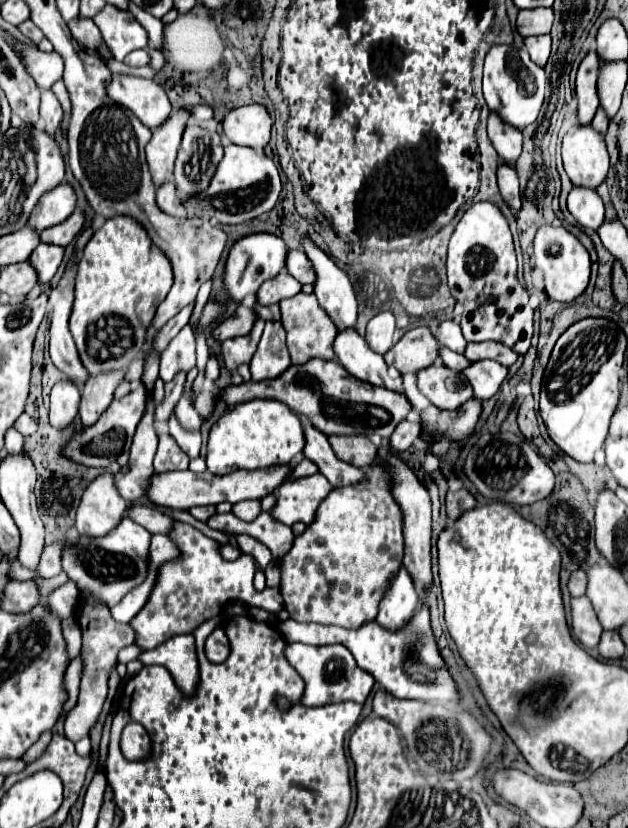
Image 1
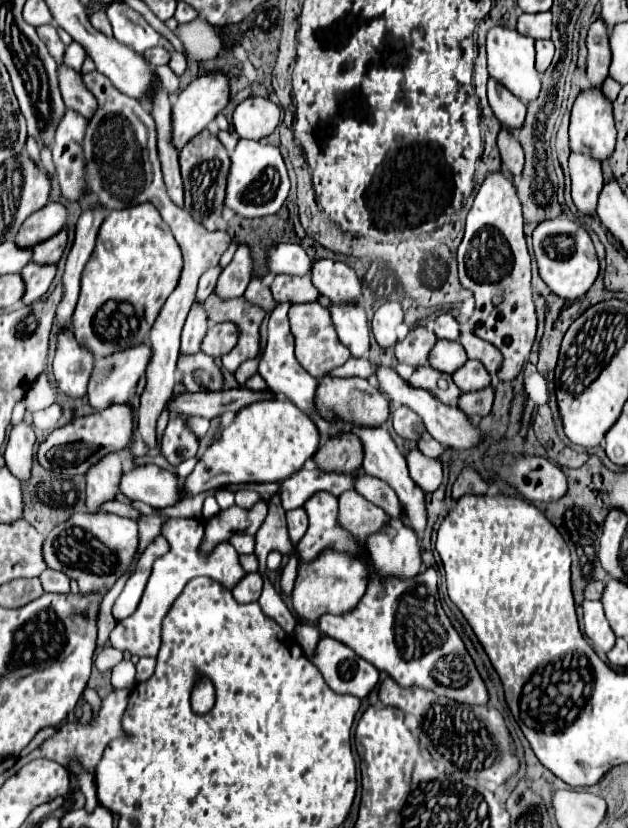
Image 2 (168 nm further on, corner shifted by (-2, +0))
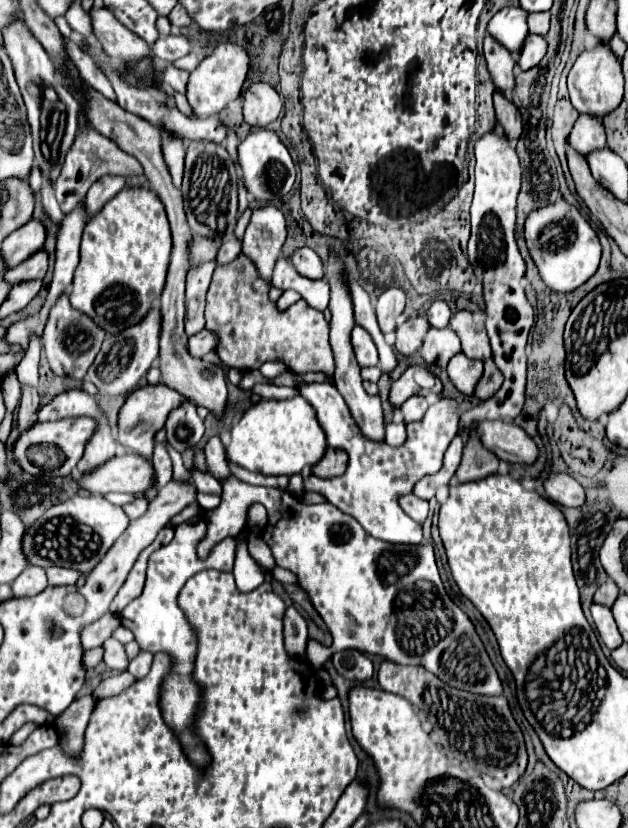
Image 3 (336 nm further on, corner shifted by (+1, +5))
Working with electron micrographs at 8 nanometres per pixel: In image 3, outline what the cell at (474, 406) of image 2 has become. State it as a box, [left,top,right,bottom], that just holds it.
[474,360,502,400]

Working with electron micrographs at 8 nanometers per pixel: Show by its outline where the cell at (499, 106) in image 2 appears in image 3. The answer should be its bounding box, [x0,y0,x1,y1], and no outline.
[484,32,516,94]

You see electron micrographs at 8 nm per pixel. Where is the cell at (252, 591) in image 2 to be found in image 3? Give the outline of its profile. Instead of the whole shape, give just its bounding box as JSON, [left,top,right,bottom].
[234,538,264,592]

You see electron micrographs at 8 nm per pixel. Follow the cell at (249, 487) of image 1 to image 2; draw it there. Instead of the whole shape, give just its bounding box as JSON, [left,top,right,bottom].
[119,463,187,509]

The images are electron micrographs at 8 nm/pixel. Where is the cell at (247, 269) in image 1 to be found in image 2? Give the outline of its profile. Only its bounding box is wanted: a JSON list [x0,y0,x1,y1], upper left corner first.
[265,243,311,275]

